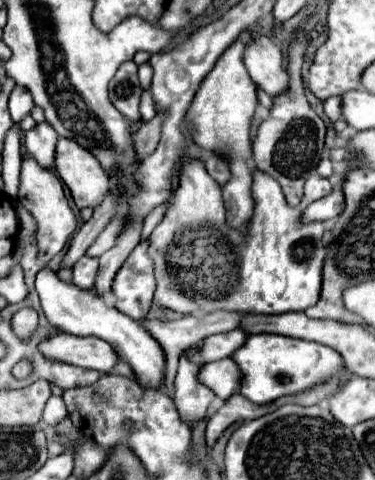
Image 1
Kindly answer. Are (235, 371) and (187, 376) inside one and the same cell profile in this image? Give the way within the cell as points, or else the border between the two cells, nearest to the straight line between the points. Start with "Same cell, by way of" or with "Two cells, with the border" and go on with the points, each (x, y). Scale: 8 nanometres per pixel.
Two cells, with the border (202, 364), (201, 371), (198, 375), (198, 381), (201, 381), (203, 384), (205, 384), (205, 386), (208, 386), (215, 393), (215, 396), (218, 400)

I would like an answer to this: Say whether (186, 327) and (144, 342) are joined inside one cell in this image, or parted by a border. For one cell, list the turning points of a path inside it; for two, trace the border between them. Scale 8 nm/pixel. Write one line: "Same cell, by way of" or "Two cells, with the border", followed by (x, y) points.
Two cells, with the border (140, 321), (145, 330), (148, 330), (149, 334), (153, 335), (153, 338), (159, 342), (164, 350), (166, 370), (163, 388)

